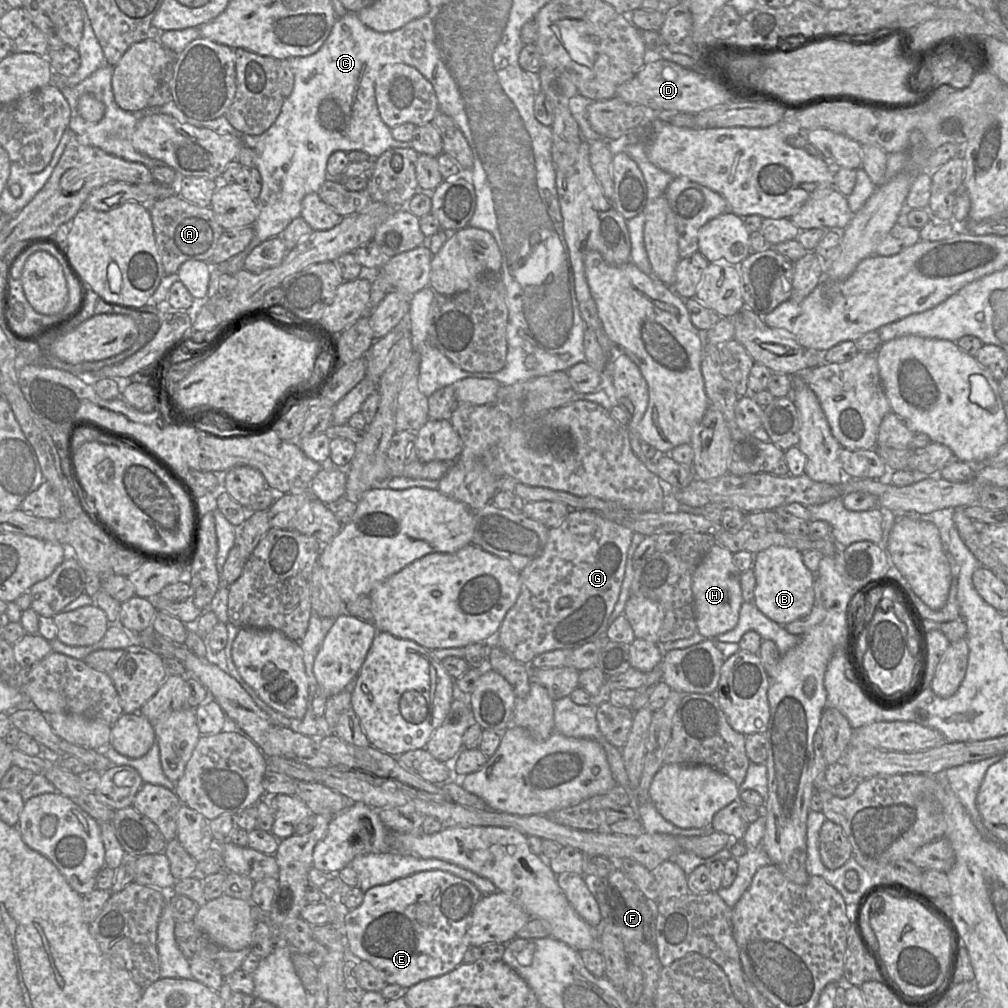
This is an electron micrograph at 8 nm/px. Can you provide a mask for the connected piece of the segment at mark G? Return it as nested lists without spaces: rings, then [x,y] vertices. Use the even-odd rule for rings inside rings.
[[[571,510],[557,527],[550,528],[541,556],[520,572],[521,590],[496,634],[497,645],[518,662],[529,665],[537,655],[558,649],[572,650],[605,635],[624,577],[627,550],[633,531],[591,510]]]

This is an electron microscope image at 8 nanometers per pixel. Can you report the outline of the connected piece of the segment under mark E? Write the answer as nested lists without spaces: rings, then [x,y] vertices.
[[[441,870],[421,871],[386,885],[372,887],[364,893],[362,904],[353,910],[349,910],[345,916],[344,936],[346,937],[348,952],[350,956],[356,960],[369,962],[381,973],[387,984],[398,985],[405,989],[423,980],[442,976],[463,963],[464,955],[471,946],[468,942],[468,929],[471,925],[475,908],[483,896],[484,895],[470,882]]]

